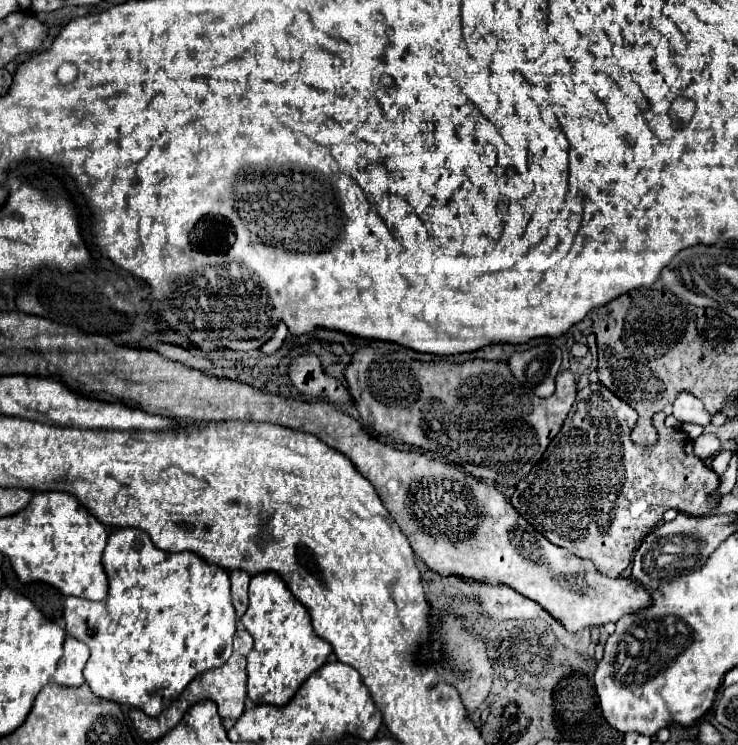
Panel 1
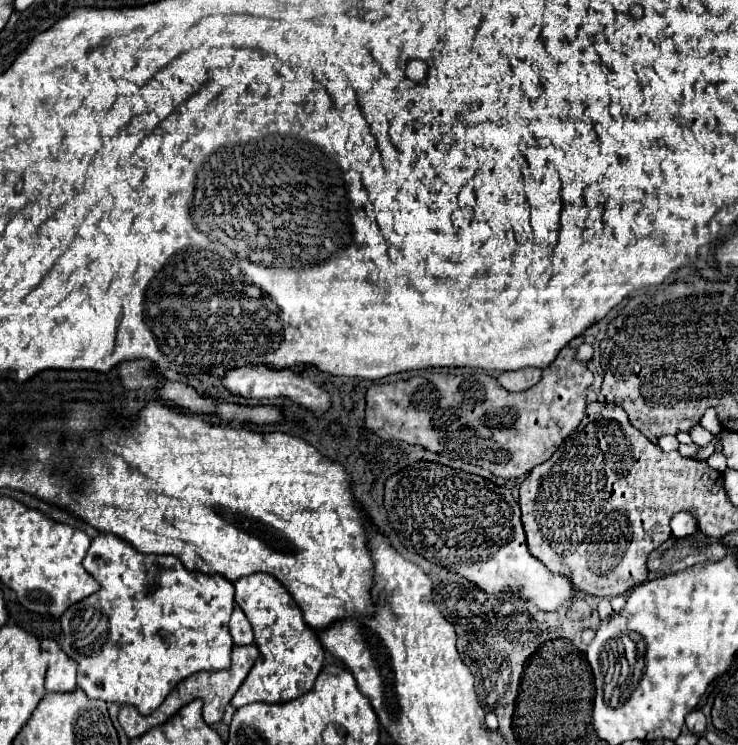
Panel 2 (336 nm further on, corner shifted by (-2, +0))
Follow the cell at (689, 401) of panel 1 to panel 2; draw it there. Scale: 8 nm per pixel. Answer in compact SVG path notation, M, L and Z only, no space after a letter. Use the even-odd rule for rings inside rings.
M701 423L693 425L693 427L691 427L691 431L689 431L689 435L691 435L693 443L697 443L697 445L701 445L701 447L705 447L705 445L713 439L713 435L711 435L711 433L701 425Z

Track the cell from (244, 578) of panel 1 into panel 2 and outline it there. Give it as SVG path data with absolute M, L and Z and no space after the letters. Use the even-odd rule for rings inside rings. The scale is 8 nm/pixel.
M235 605L235 609L233 609L231 621L229 621L229 631L231 631L231 637L233 637L235 645L249 645L249 643L253 643L251 623L247 621L247 617L241 611L239 605Z

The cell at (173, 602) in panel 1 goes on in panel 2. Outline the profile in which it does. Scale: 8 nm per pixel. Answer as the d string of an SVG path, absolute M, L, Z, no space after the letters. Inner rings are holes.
M99 533L93 541L91 547L83 559L83 567L99 581L101 591L85 597L83 601L71 605L63 617L61 617L61 629L63 629L63 651L77 661L77 685L87 693L89 699L103 699L107 703L119 703L119 705L133 705L141 715L151 715L163 701L165 697L173 691L173 687L183 681L185 677L199 673L199 671L225 671L231 667L231 649L233 649L233 639L229 635L229 617L233 611L233 595L235 587L229 579L223 575L205 575L201 571L189 571L181 559L175 555L141 555L135 547L129 547L125 539L117 539L117 535L109 533Z

